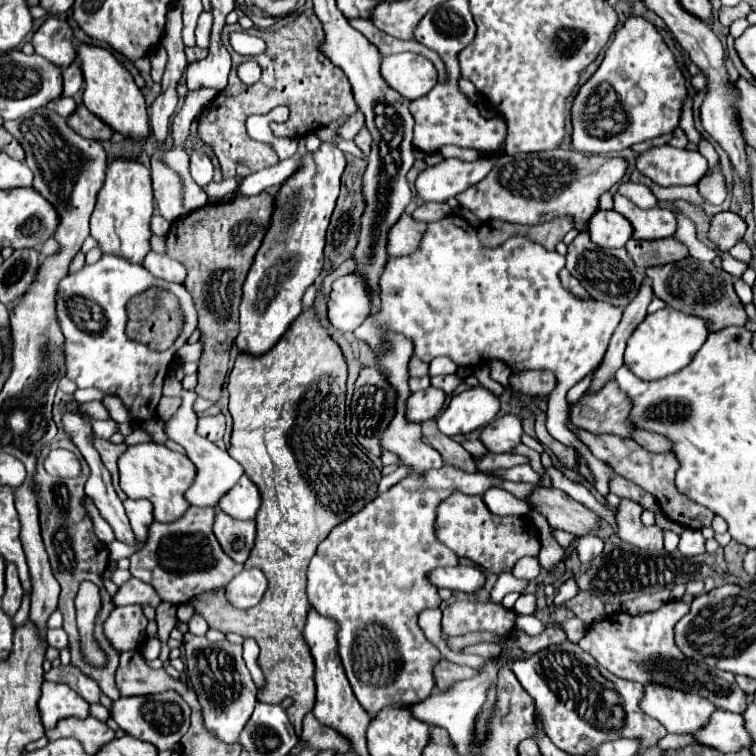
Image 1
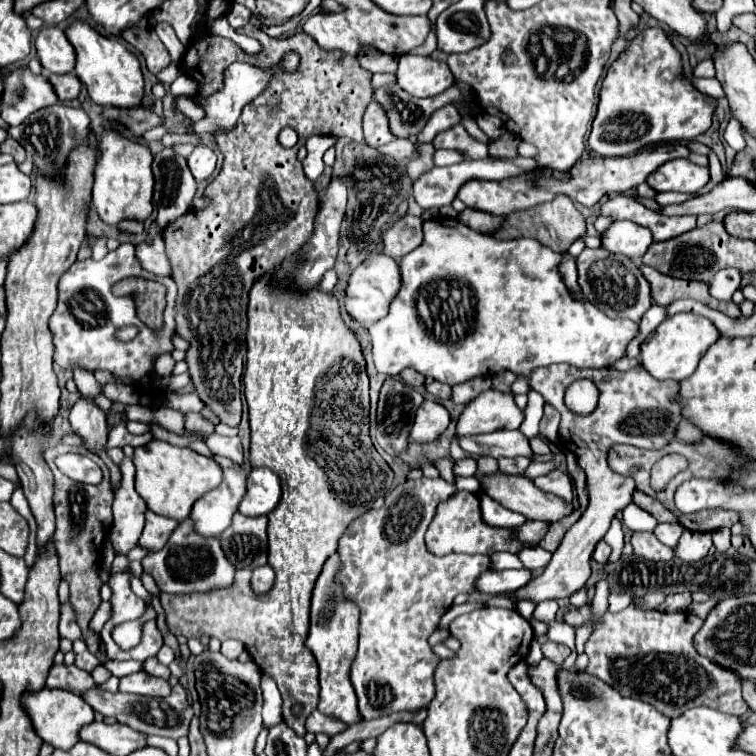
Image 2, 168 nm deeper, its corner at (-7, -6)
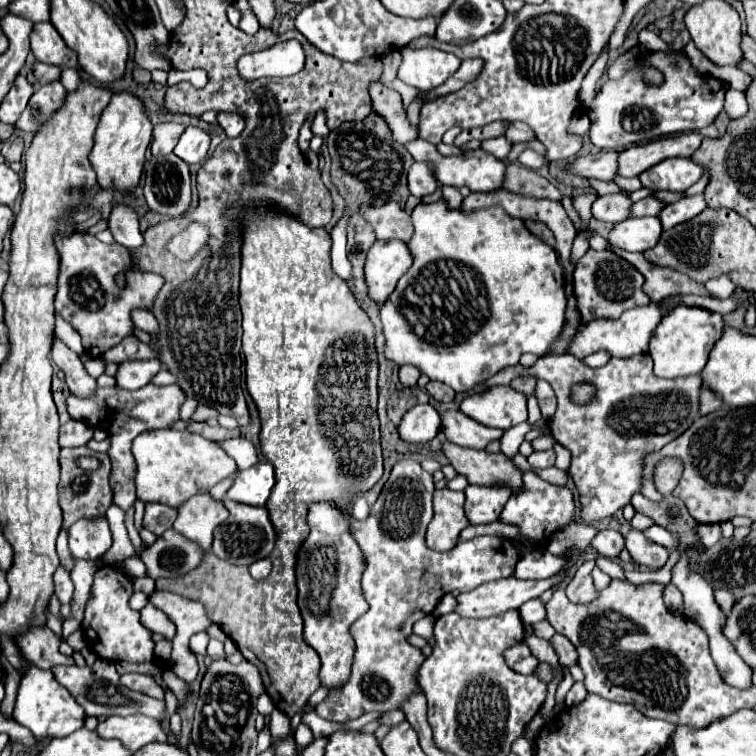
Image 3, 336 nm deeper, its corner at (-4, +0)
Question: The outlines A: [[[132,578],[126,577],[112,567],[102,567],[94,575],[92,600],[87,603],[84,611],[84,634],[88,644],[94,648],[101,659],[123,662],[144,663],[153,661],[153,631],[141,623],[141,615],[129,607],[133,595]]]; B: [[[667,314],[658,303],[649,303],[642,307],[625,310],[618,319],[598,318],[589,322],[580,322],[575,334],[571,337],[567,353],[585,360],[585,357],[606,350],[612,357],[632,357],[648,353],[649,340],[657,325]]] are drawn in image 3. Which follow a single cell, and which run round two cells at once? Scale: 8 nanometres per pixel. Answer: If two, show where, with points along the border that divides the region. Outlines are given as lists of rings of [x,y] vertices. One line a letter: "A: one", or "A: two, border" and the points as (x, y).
A: one
B: one

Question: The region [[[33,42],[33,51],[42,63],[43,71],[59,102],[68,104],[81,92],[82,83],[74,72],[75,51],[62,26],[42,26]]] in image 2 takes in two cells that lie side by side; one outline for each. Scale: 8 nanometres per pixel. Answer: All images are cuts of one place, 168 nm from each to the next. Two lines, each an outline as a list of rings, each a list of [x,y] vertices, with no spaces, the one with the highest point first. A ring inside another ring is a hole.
[[[42,26],[33,42],[33,51],[47,74],[72,73],[75,69],[74,47],[62,26]]]
[[[75,72],[65,74],[47,74],[48,82],[52,85],[59,102],[68,104],[77,98],[81,92],[82,83]]]

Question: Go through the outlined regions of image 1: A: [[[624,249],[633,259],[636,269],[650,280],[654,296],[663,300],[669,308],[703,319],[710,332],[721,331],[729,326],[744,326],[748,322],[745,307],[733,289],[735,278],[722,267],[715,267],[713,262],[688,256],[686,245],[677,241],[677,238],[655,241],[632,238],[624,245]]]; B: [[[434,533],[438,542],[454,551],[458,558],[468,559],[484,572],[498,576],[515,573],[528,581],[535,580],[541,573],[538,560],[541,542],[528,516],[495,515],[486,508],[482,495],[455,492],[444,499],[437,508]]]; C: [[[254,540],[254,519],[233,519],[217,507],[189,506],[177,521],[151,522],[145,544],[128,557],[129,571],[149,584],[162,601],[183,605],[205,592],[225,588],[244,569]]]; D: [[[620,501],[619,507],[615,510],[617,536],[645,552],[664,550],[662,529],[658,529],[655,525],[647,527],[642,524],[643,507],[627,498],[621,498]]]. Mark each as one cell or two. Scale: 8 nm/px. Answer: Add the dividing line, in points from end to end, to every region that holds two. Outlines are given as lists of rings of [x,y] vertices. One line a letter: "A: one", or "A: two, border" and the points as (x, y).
A: two, border (688, 256), (672, 262), (648, 266), (641, 271)
B: two, border (537, 558), (535, 556), (523, 556), (513, 566), (514, 572)
C: two, border (216, 508), (211, 526), (212, 533), (220, 547), (238, 563), (243, 564)
D: one

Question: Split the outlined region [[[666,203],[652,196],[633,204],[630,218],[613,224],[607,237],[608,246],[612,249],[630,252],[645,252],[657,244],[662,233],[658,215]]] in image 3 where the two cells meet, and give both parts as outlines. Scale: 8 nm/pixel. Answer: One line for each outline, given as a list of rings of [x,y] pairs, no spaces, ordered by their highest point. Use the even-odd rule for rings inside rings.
[[[647,196],[645,199],[641,199],[633,204],[630,217],[658,216],[659,213],[663,211],[664,207],[666,207],[664,201],[652,196]]]
[[[658,216],[630,217],[613,224],[606,240],[612,249],[645,252],[657,244],[661,233],[662,226]]]

